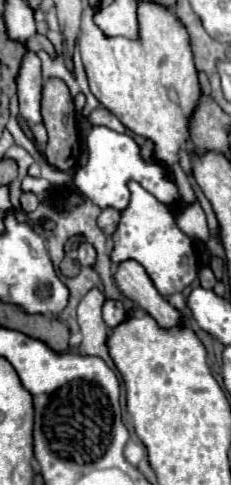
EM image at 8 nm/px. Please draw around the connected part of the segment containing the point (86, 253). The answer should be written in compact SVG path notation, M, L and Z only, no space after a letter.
M80 243L80 247L78 247L78 261L82 265L94 265L96 249L90 243Z

